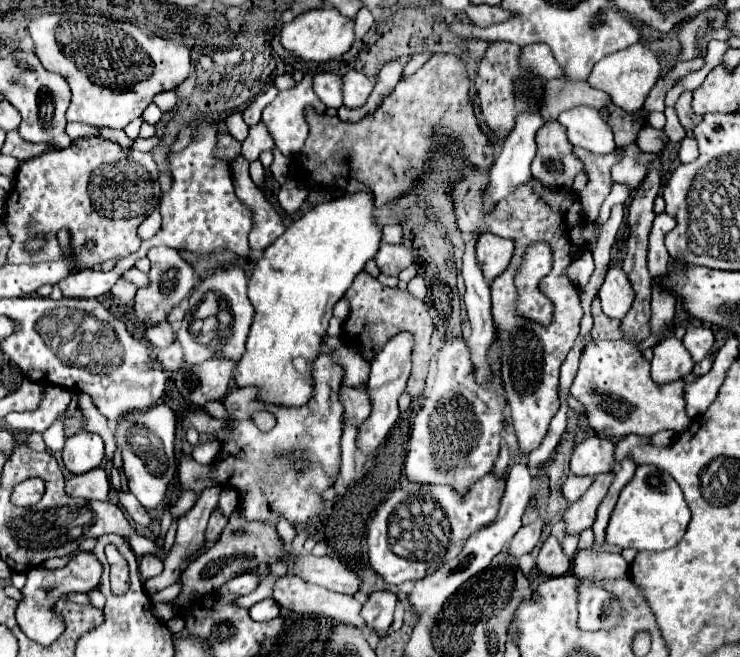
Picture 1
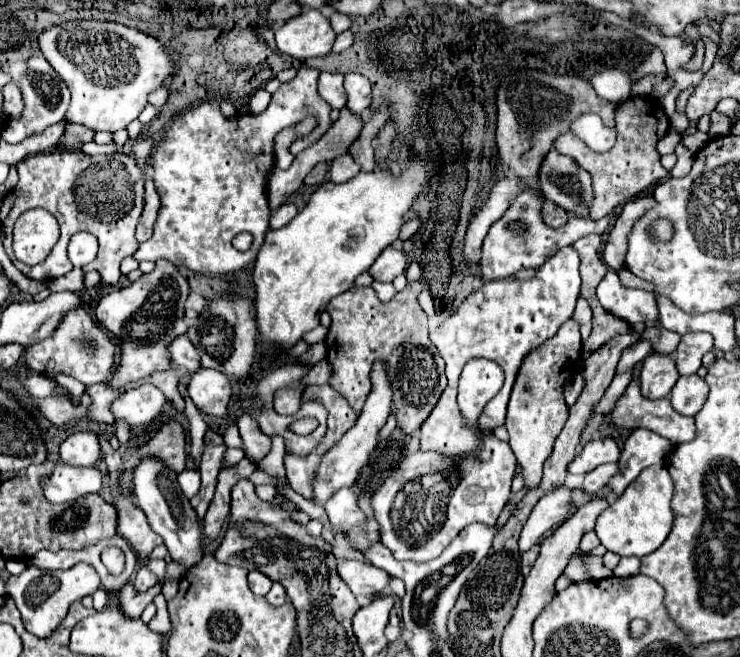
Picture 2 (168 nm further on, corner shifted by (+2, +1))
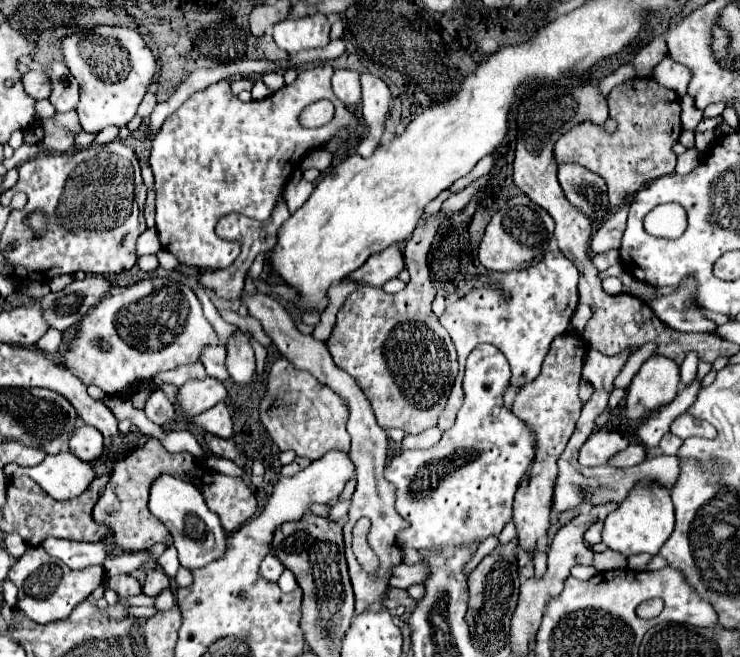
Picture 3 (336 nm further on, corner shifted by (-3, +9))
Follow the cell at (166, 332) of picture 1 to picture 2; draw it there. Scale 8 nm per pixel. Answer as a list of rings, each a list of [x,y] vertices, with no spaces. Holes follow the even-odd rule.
[[[178,335],[170,345],[168,345],[168,353],[172,357],[172,361],[180,367],[186,367],[190,373],[196,373],[200,369],[198,363],[198,351],[196,347],[190,343],[190,339],[186,335]]]

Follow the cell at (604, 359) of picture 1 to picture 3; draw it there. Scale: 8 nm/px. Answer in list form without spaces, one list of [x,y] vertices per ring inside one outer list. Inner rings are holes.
[[[683,413],[683,419],[675,419],[673,425],[671,425],[671,433],[681,437],[681,439],[687,439],[687,437],[703,437],[703,439],[715,439],[717,437],[717,431],[715,427],[711,427],[709,423],[703,423],[701,419],[695,419],[687,413]]]

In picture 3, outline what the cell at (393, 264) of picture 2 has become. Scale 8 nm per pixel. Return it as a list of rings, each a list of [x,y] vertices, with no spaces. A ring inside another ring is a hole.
[[[395,245],[387,247],[387,251],[379,251],[379,255],[371,255],[371,259],[367,259],[367,263],[359,267],[359,271],[353,271],[347,279],[357,285],[381,287],[389,279],[395,279],[401,269],[405,269],[403,251]]]

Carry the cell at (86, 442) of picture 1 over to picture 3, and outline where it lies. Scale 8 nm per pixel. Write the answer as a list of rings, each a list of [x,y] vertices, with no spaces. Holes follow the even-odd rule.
[[[91,425],[75,429],[75,435],[69,439],[69,451],[81,461],[93,461],[103,453],[103,435]]]

